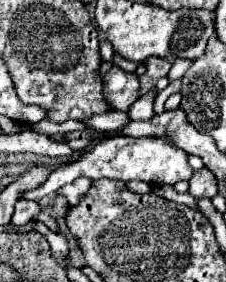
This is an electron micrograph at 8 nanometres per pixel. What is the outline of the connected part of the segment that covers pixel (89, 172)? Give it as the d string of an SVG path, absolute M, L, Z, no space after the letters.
M115 136L105 140L103 144L97 144L89 152L85 152L81 158L67 166L59 166L49 174L45 184L37 190L28 191L20 196L28 200L39 200L55 190L59 190L65 184L71 184L75 178L87 176L91 180L99 178L111 178L111 180L143 180L147 184L175 184L179 180L189 180L193 176L193 168L187 162L187 152L181 152L179 148L171 146L169 142L161 138L127 138L127 136Z

